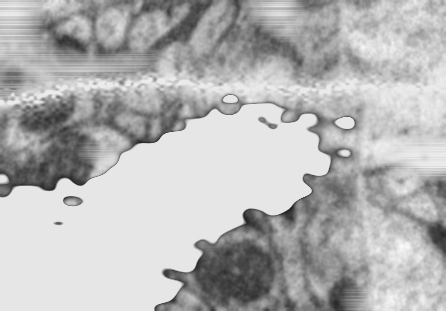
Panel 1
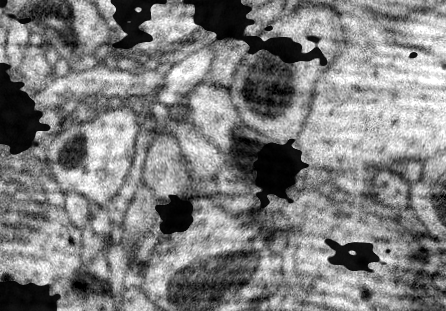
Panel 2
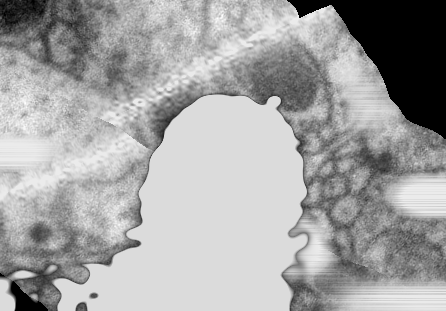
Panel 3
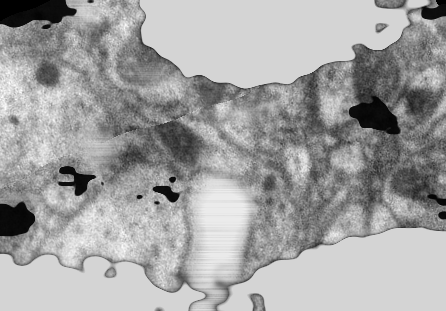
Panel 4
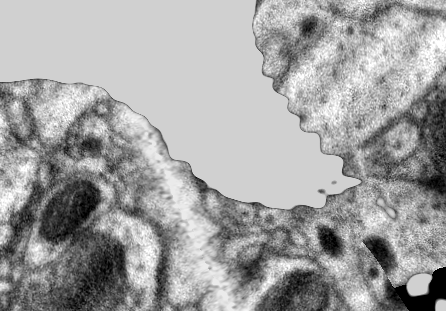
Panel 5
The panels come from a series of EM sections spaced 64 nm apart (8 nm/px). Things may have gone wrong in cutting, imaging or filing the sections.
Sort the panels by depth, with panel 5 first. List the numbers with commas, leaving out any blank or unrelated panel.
5, 1, 4, 3, 2

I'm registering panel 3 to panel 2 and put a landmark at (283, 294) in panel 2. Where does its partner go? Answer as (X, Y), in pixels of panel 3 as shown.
(221, 30)

